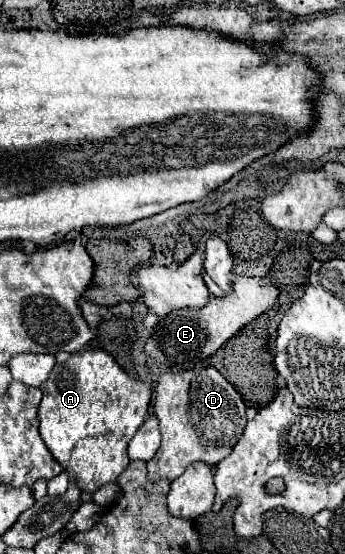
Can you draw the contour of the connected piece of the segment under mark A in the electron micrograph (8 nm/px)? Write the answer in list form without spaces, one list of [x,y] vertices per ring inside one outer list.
[[[84,349],[74,353],[68,361],[56,363],[48,377],[48,383],[44,383],[40,391],[44,395],[38,407],[40,435],[54,459],[70,475],[70,481],[76,481],[80,489],[86,489],[90,493],[98,491],[106,483],[116,481],[122,469],[126,469],[126,465],[130,463],[126,447],[134,433],[140,429],[140,425],[146,421],[152,397],[150,385],[140,379],[128,377],[114,361],[114,357],[104,349]]]

